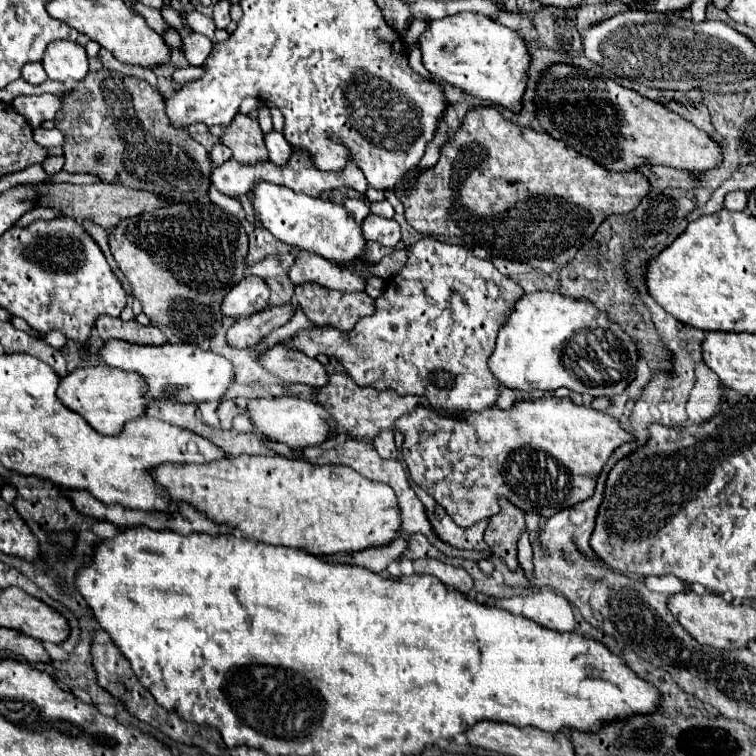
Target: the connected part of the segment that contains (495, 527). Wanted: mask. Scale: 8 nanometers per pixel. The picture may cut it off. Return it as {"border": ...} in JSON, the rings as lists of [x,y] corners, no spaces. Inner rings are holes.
{"border":[[[498,498],[500,512],[488,520],[488,528],[484,540],[494,556],[506,560],[510,570],[516,570],[516,542],[518,536],[524,532],[524,512],[514,504],[506,504],[506,498]]]}

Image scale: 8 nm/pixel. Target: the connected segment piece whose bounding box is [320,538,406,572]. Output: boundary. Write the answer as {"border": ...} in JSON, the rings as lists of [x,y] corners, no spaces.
{"border":[[[396,538],[388,546],[380,548],[366,548],[360,552],[350,552],[350,554],[330,554],[330,556],[320,556],[326,562],[340,562],[340,564],[352,564],[352,566],[362,566],[372,572],[384,572],[390,562],[394,562],[398,556],[402,556],[406,550],[406,542],[402,538]]]}

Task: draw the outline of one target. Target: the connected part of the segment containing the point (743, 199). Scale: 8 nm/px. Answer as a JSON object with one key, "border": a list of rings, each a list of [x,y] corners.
{"border":[[[736,190],[730,192],[724,200],[724,208],[726,210],[736,210],[736,212],[744,212],[746,210],[746,202],[748,202],[748,194],[744,190]]]}

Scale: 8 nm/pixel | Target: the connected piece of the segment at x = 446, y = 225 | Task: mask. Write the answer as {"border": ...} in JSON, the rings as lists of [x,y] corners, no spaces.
{"border":[[[476,108],[472,112],[468,112],[468,116],[464,118],[462,128],[456,132],[452,142],[446,142],[442,146],[442,156],[440,162],[418,174],[414,188],[410,192],[402,192],[400,186],[396,186],[396,194],[400,196],[402,204],[406,206],[406,220],[410,226],[414,226],[418,232],[424,234],[444,234],[444,236],[458,236],[464,240],[464,244],[468,248],[480,246],[488,252],[492,252],[492,256],[500,256],[500,258],[508,258],[508,260],[518,260],[518,262],[526,262],[536,270],[542,270],[546,274],[554,272],[558,266],[564,266],[564,262],[570,262],[570,258],[574,258],[574,254],[580,250],[580,246],[596,232],[596,228],[612,214],[628,214],[632,212],[640,200],[650,194],[650,182],[646,180],[644,174],[640,172],[610,172],[604,166],[598,166],[598,162],[578,154],[574,148],[566,146],[564,142],[554,140],[550,134],[546,132],[538,132],[532,128],[520,128],[508,120],[502,118],[502,114],[496,108]]]}

